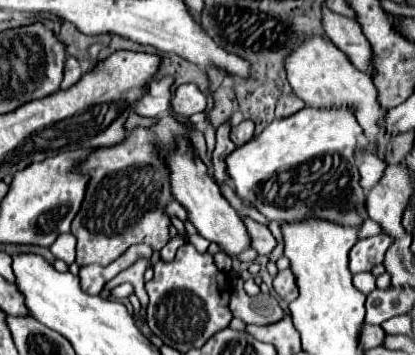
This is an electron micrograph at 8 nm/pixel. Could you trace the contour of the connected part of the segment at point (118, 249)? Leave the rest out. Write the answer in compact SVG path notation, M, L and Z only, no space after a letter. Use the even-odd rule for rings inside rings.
M168 115L158 119L158 125L150 129L134 129L126 141L116 147L96 149L82 165L82 171L90 173L90 189L80 213L72 221L72 233L78 239L76 263L80 267L90 263L110 265L134 243L148 243L154 251L160 251L168 243L170 219L164 207L172 201L172 195L168 169L164 159L156 153L156 145L164 143L172 147L178 135L188 139L186 129Z

